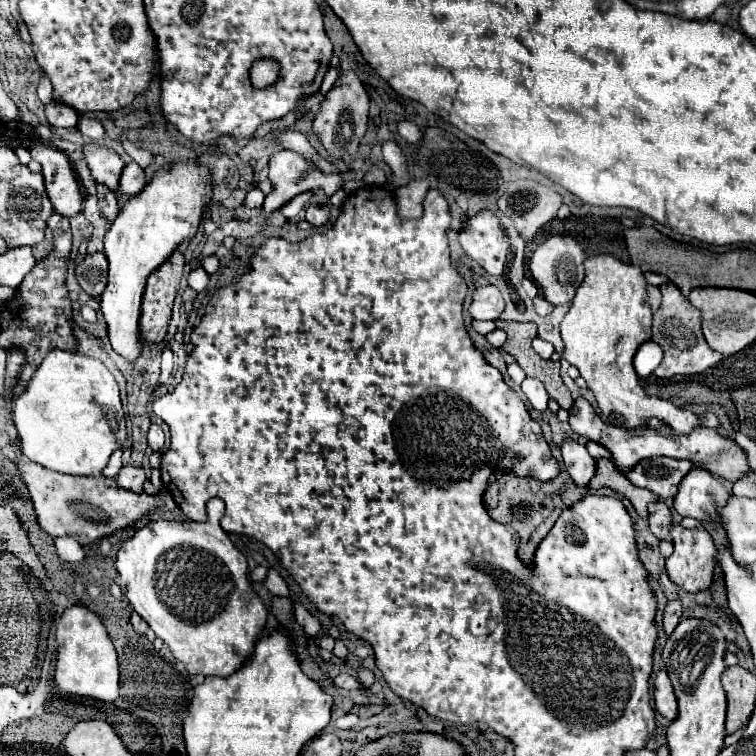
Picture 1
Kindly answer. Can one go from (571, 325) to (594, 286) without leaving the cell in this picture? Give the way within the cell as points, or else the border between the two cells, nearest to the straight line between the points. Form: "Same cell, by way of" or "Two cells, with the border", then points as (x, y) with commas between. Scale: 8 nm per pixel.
Same cell, by way of (587, 309)

